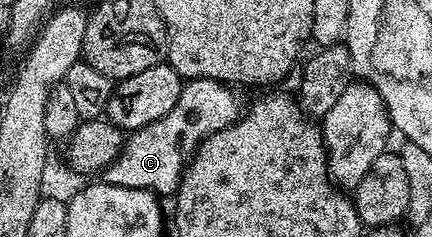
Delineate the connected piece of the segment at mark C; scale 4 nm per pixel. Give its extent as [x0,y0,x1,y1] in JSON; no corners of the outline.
[101,80,240,197]

